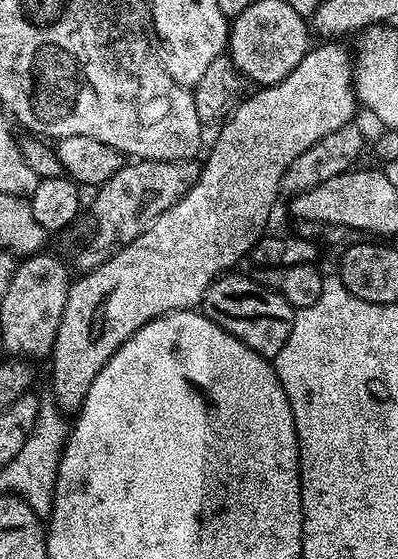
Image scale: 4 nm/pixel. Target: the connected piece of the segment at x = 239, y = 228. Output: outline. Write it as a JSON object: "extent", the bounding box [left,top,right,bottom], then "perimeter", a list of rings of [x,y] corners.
{"extent":[50,43,358,410],"perimeter":[[[320,43],[317,49],[316,46],[309,48],[302,63],[298,63],[298,67],[290,71],[286,79],[253,92],[242,103],[242,107],[238,107],[219,126],[220,134],[208,158],[203,158],[194,187],[190,187],[190,191],[186,191],[186,195],[182,195],[174,207],[158,215],[150,228],[142,231],[138,239],[119,249],[109,261],[77,276],[77,281],[75,278],[69,284],[62,323],[50,354],[50,393],[61,409],[79,410],[98,371],[106,367],[114,351],[118,351],[118,347],[129,341],[141,327],[167,313],[195,310],[204,300],[206,287],[210,287],[217,277],[235,270],[239,266],[236,264],[251,254],[256,242],[265,236],[267,229],[264,228],[272,217],[276,197],[281,196],[280,180],[286,167],[290,167],[290,163],[294,163],[302,151],[314,147],[318,139],[330,135],[330,131],[338,131],[338,127],[353,124],[355,117],[352,116],[358,110],[356,91],[352,88],[353,64],[349,50],[347,53],[340,43]]]}

